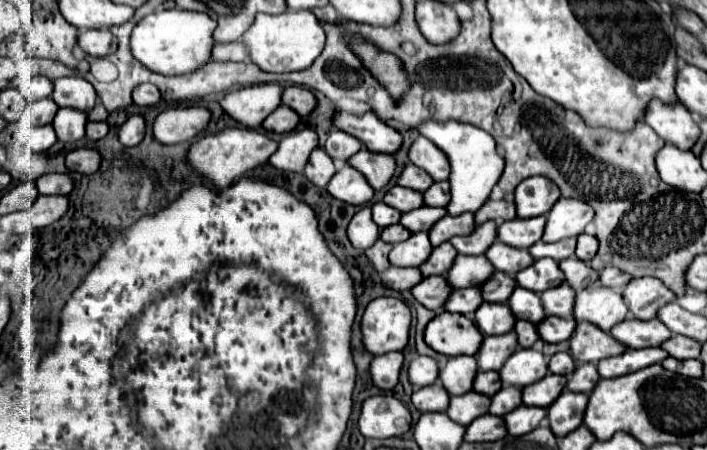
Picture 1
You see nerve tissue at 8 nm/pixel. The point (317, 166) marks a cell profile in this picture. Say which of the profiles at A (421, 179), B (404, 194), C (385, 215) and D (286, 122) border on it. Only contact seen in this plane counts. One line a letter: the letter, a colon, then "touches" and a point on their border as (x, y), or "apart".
A: apart
B: apart
C: apart
D: apart

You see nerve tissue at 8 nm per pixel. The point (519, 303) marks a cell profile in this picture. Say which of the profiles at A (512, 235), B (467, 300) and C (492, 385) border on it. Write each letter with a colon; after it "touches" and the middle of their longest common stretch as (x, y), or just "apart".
A: apart
B: apart
C: apart

